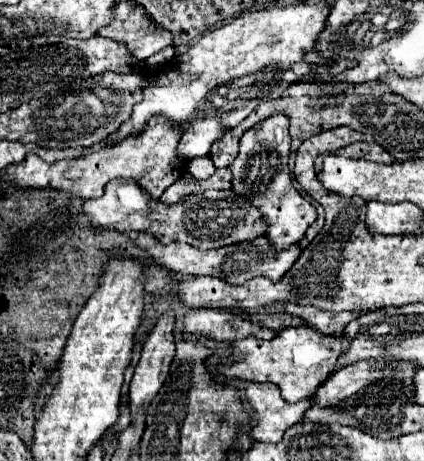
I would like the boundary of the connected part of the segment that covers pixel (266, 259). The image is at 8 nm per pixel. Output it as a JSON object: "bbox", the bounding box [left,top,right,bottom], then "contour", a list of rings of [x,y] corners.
{"bbox":[134,232,300,284],"contour":[[[142,232],[134,238],[134,242],[144,248],[154,262],[174,270],[174,272],[180,272],[180,274],[190,274],[190,276],[216,276],[216,278],[222,278],[230,284],[244,284],[256,276],[266,276],[270,278],[272,282],[278,282],[290,268],[292,264],[298,260],[300,256],[300,246],[290,246],[290,248],[284,248],[284,250],[276,250],[266,236],[258,236],[256,240],[252,242],[240,242],[236,246],[224,246],[224,248],[218,248],[218,250],[196,250],[194,246],[188,246],[188,244],[182,244],[182,242],[170,242],[170,244],[160,244],[152,234],[148,232]]]}

